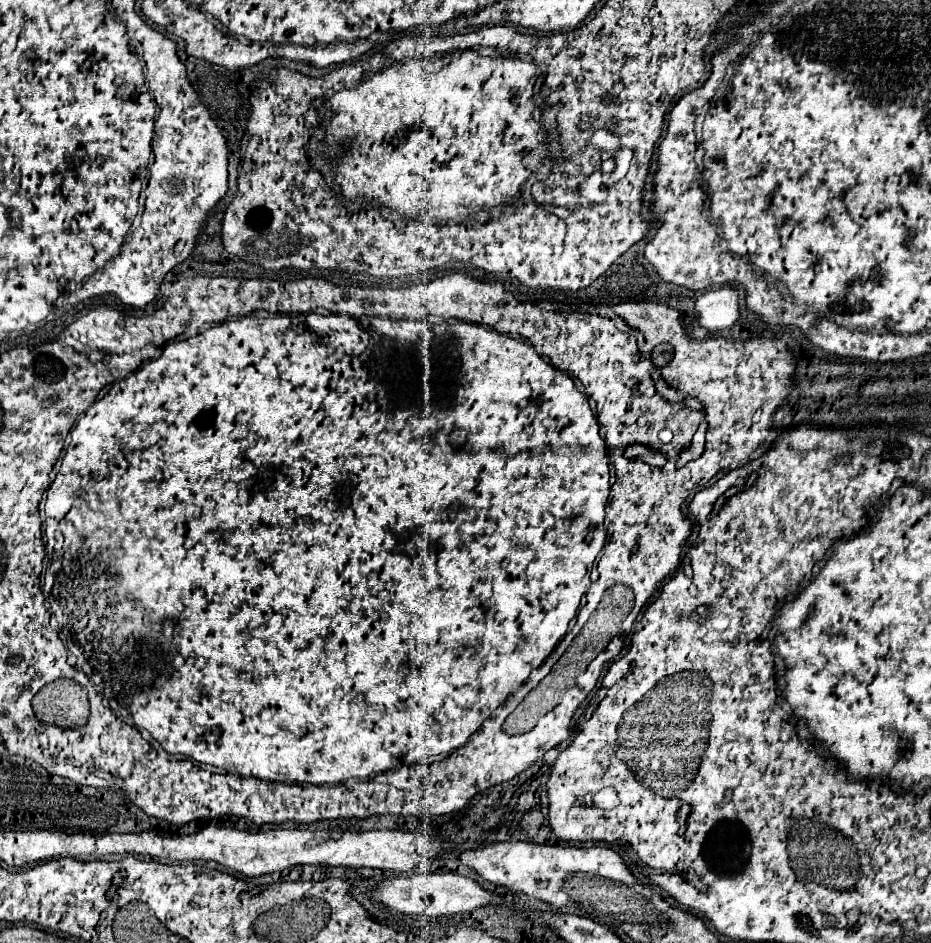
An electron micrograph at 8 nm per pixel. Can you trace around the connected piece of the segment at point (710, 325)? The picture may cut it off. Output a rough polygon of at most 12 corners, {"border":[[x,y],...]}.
{"border":[[734,284],[696,300],[700,326],[724,330],[738,322]]}

